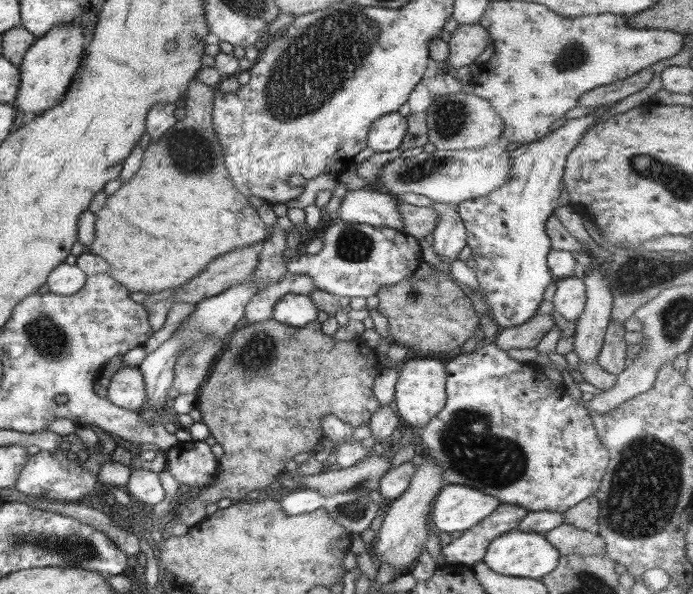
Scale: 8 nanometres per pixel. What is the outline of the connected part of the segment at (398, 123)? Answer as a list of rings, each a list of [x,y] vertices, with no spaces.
[[[389,113],[375,119],[366,136],[366,146],[375,152],[389,152],[401,144],[406,131],[405,117]]]

